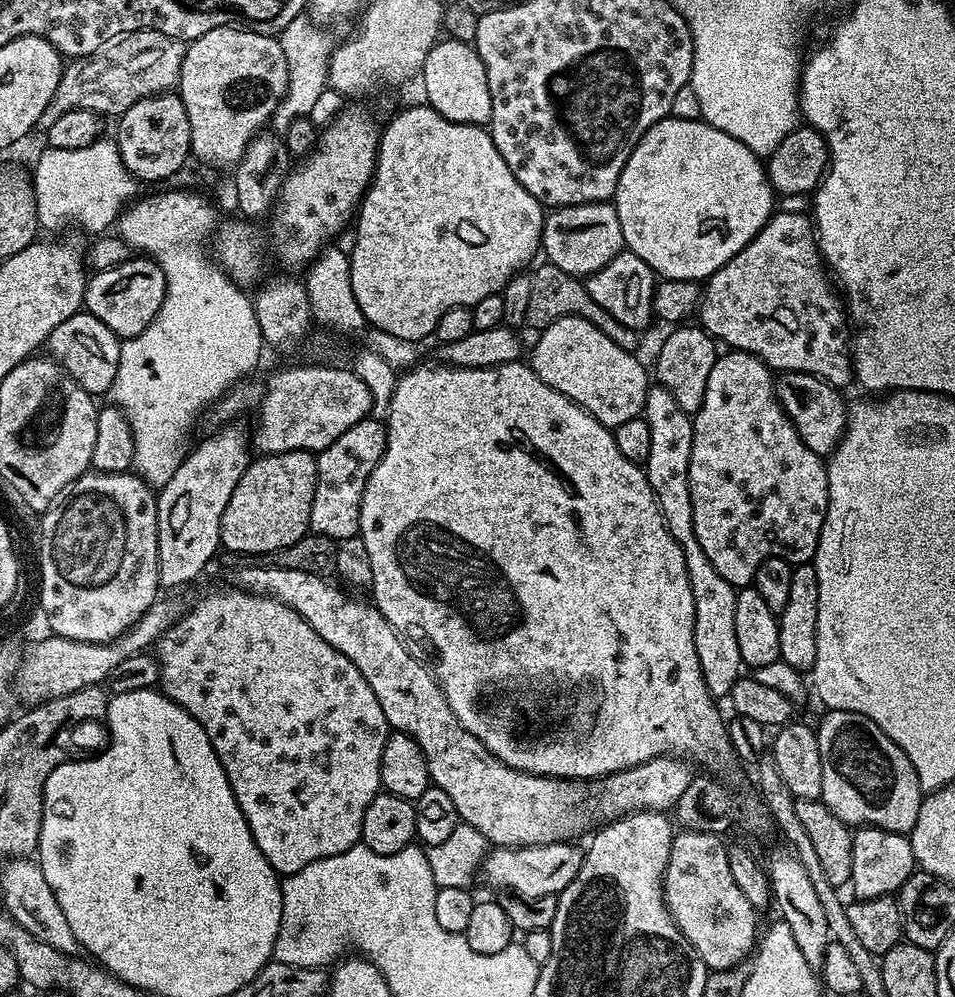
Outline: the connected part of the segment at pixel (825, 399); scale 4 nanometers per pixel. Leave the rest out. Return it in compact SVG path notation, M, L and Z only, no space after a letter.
M782 372L775 377L774 387L776 401L780 403L780 409L788 415L788 419L796 425L798 434L810 450L821 458L827 458L836 450L836 445L844 436L844 427L848 421L849 407L839 391L833 388L817 376L811 376L805 372Z

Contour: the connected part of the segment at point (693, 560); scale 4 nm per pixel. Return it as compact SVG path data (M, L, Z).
M659 386L649 387L642 413L645 422L650 426L650 458L646 465L650 490L658 502L658 510L662 510L662 518L670 530L670 534L678 542L682 554L686 558L686 570L690 578L690 590L694 594L694 650L698 652L698 666L701 676L708 687L708 694L713 698L727 697L731 693L734 682L742 675L744 663L742 654L738 654L738 638L734 634L734 602L737 589L732 587L718 570L714 570L714 562L706 558L706 550L702 550L698 542L698 534L694 534L694 506L690 502L690 450L692 449L693 417L680 409L678 402L670 390Z

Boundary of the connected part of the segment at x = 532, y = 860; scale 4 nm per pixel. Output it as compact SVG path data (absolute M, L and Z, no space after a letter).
M575 843L539 844L525 848L493 847L484 858L482 876L488 879L492 888L504 888L505 893L515 893L528 900L543 896L559 897L560 893L574 882L578 870L584 861L584 852L575 848Z

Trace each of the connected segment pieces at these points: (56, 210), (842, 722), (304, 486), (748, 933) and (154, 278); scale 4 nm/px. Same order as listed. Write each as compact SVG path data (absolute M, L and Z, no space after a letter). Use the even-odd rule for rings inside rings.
M101 136L90 146L78 150L47 146L42 150L32 169L32 181L36 213L45 231L58 230L68 222L76 222L94 232L92 234L105 233L109 229L107 226L119 219L129 203L128 198L133 199L138 194L139 181L124 168L121 152L111 137Z
M828 710L823 713L820 724L816 728L818 738L818 754L822 754L822 794L820 799L825 806L843 824L863 826L865 828L881 828L887 832L910 834L918 822L918 810L922 799L922 789L918 782L918 774L906 758L904 751L895 744L870 718L862 714L854 714L846 710L837 712Z
M283 452L277 456L256 458L246 474L234 486L230 502L222 514L220 543L237 554L277 552L309 535L310 506L314 502L316 456L310 452Z
M677 831L672 837L670 862L664 871L664 904L668 913L672 915L676 929L687 938L698 958L702 958L709 970L729 968L747 961L758 943L757 909L752 908L750 902L746 902L746 897L743 896L742 890L738 890L734 878L730 878L728 848L720 840L723 839L714 832Z
M133 258L104 271L97 271L87 281L84 289L83 307L98 322L106 322L121 341L134 338L154 322L166 294L166 278L159 264L151 258Z

